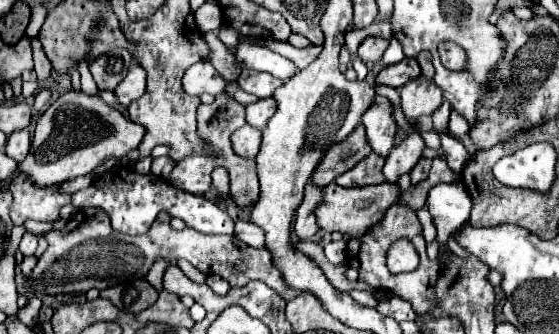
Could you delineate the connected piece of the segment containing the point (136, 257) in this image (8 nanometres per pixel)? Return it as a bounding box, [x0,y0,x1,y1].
[31,207,309,301]

